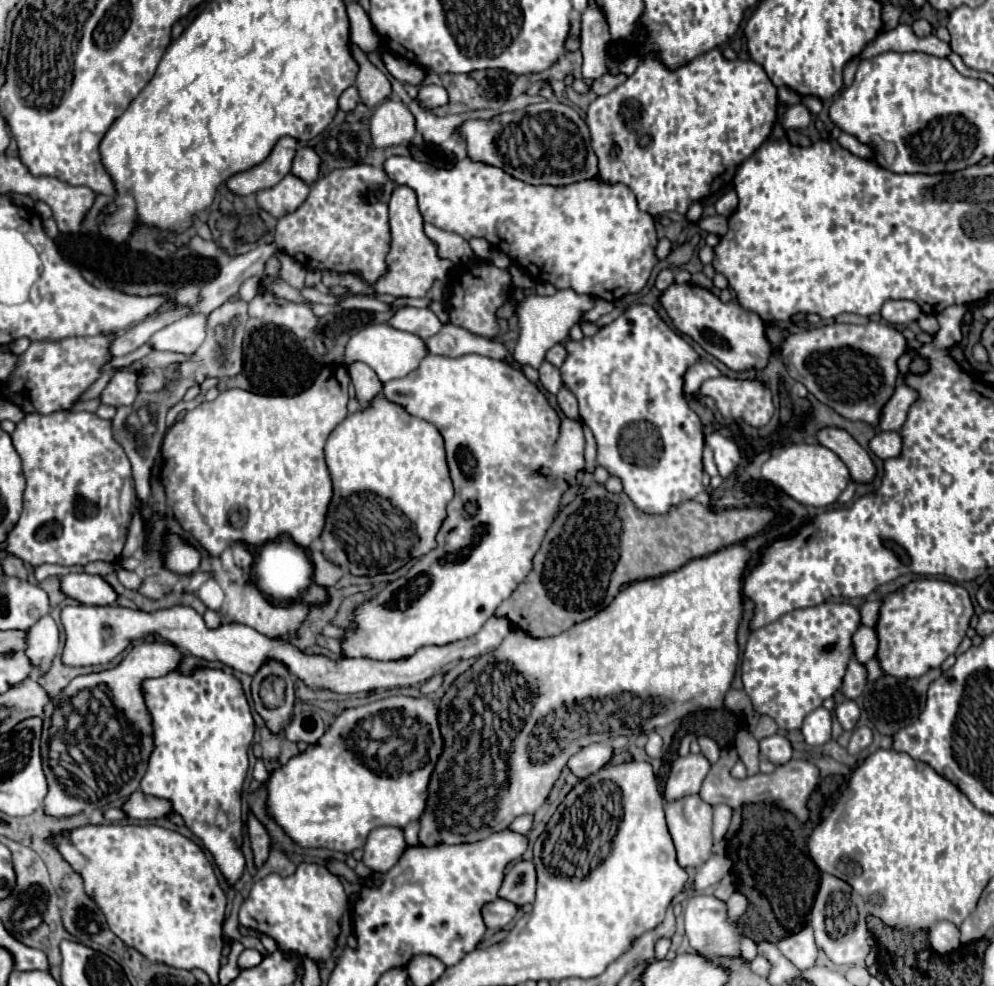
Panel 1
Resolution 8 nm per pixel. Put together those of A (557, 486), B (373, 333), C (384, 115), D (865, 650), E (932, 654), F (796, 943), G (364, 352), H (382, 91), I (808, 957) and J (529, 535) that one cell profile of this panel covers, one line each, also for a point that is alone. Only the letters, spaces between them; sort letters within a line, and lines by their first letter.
A J
B G
C
D
E
F I
H

